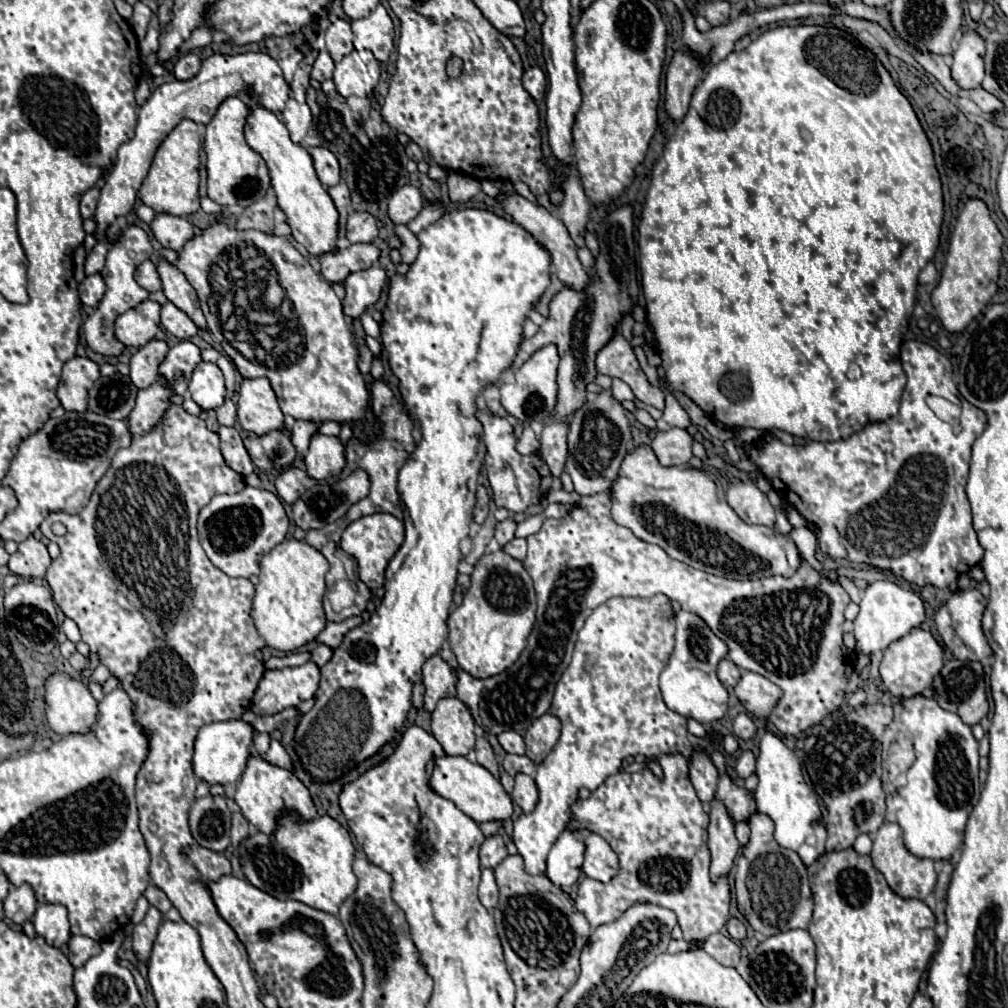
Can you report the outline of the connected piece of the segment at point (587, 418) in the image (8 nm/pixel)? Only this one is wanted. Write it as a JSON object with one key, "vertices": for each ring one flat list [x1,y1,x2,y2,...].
{"vertices":[[605,390,597,398,591,398,585,408,577,412,573,424,569,426,569,458,565,464,565,472,571,476,575,492,581,496,609,492,611,482,617,476,617,468,631,448,631,424,621,404,611,396,611,390]]}

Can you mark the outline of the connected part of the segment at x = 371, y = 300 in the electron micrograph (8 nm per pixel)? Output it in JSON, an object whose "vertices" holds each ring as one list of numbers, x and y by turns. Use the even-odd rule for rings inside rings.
{"vertices":[[371,266,367,270,355,272,345,280,345,298,343,312,351,320,359,320,365,310,373,308,381,298,381,292,387,288,387,274,381,266]]}

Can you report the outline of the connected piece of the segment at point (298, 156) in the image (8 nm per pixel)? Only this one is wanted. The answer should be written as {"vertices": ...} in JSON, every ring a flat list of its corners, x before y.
{"vertices":[[249,94,247,106,251,110,247,126,245,126,245,138,247,144,261,154,261,158,267,162,267,168,271,172,271,184,277,192,279,208,287,214,287,222,291,226,293,238,307,248,307,252,313,258,321,258,323,254,337,252,337,238,339,238,339,212,333,204,331,196,323,188,323,184,317,178,317,172,313,168,313,160,309,152,291,142,287,128,279,122,279,118,265,110,255,96]]}

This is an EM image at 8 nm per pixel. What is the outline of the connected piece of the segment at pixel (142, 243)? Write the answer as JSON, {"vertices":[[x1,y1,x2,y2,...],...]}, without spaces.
{"vertices":[[129,226,111,246,109,254,107,254,107,264,105,268,101,270,101,276,107,284,107,292,103,296,103,300,97,304,95,312,91,316,87,316,87,320,83,322,83,334,85,334,85,340,87,340,87,346,101,354,101,356,107,356,107,358,117,358,123,354,125,346,117,340,115,336,115,320,117,316,125,314,127,310,135,308,137,304,141,304,149,292,145,288,141,288,137,282,135,282,135,270,141,262,149,260,153,254,153,246,147,238,147,234,139,228,139,226]]}

